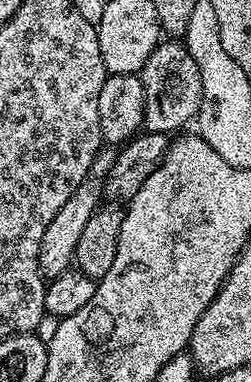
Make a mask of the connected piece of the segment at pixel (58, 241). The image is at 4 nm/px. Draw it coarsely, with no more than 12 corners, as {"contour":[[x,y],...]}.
{"contour":[[100,148],[85,180],[45,227],[46,280],[70,270],[99,209],[118,150]]}

